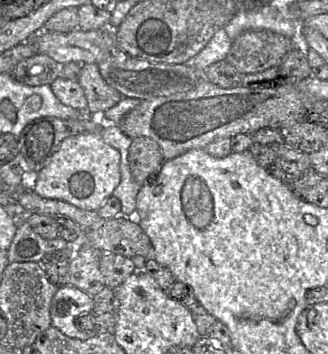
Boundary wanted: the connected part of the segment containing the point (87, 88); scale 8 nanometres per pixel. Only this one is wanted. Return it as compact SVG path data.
M83 63L77 81L84 91L87 111L91 115L102 115L123 98L105 82L96 63Z

